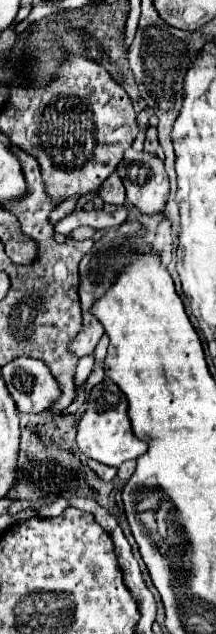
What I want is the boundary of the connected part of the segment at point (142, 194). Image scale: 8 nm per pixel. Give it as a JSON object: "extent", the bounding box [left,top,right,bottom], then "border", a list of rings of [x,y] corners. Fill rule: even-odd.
{"extent":[117,149,169,213],"border":[[[127,149],[123,155],[123,161],[117,165],[117,173],[125,185],[127,191],[127,201],[137,207],[141,213],[161,213],[165,209],[165,199],[169,195],[169,177],[165,175],[165,167],[163,161],[155,155],[155,153],[147,153],[147,151],[135,151],[135,149]],[[131,165],[139,167],[139,177],[137,181],[129,179],[129,167]]]}

